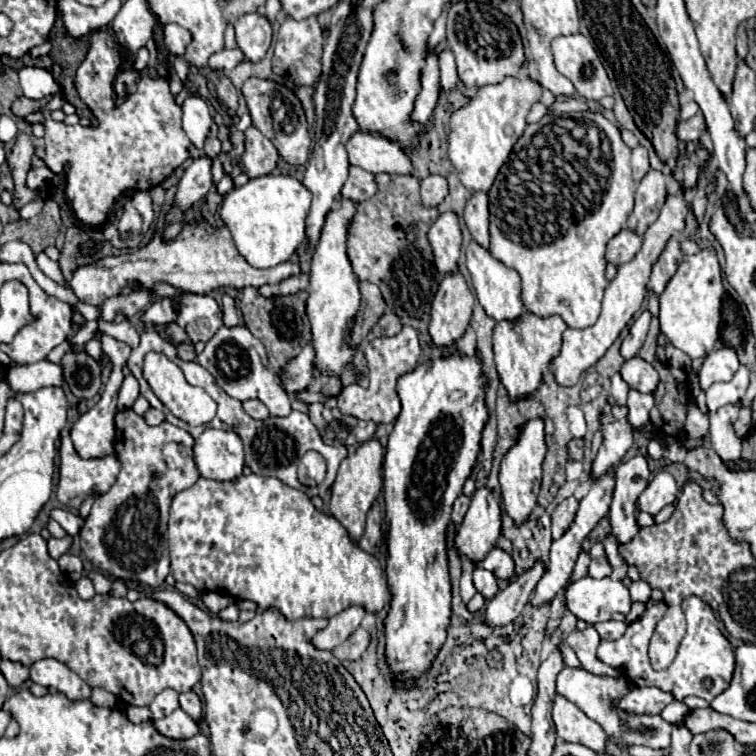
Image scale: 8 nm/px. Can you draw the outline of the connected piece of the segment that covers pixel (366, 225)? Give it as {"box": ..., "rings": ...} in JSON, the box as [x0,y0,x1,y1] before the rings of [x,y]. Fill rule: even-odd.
{"box":[347,174,441,326],"rings":[[[377,174],[375,182],[379,186],[377,194],[371,200],[359,202],[357,214],[349,226],[347,254],[357,278],[377,284],[387,306],[401,322],[417,326],[423,316],[431,314],[431,302],[437,292],[437,282],[441,280],[427,240],[427,230],[437,220],[439,210],[421,204],[419,180],[413,176]],[[413,222],[419,228],[419,238],[409,242],[405,238],[405,228]]]}

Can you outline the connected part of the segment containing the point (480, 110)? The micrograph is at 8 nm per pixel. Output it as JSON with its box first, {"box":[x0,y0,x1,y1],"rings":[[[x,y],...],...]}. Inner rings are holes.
{"box":[449,78,541,192],"rings":[[[505,78],[499,84],[493,86],[483,86],[479,88],[479,92],[469,100],[467,106],[459,108],[457,112],[453,112],[451,116],[451,134],[449,134],[449,158],[459,174],[459,180],[465,188],[469,188],[471,192],[489,192],[491,184],[495,182],[495,176],[499,172],[499,168],[505,164],[505,160],[509,158],[509,152],[513,150],[515,142],[519,140],[519,136],[523,134],[525,126],[527,126],[527,112],[531,108],[533,102],[541,100],[541,86],[537,82],[533,82],[531,78]]]}

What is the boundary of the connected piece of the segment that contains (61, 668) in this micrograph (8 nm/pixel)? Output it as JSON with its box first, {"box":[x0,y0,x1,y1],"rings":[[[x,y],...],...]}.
{"box":[31,658,91,700],"rings":[[[45,658],[31,666],[31,680],[45,688],[55,688],[63,692],[69,700],[87,700],[91,698],[91,688],[71,672],[63,662]]]}

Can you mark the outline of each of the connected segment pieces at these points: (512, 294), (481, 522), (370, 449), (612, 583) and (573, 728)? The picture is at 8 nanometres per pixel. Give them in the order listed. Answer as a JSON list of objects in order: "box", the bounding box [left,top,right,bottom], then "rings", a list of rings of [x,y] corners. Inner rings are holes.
[{"box":[467,242,525,320],"rings":[[[471,242],[467,246],[467,268],[471,274],[471,284],[475,288],[477,300],[483,306],[483,310],[487,312],[487,316],[491,316],[493,320],[519,320],[519,316],[525,312],[523,300],[521,300],[521,280],[519,274],[511,268],[507,268],[505,264],[501,264],[499,260],[495,260],[489,250],[481,248],[477,242]]]},{"box":[455,488,501,560],"rings":[[[479,488],[457,530],[455,546],[469,560],[483,560],[501,536],[501,498],[491,488]]]},{"box":[329,440,383,540],"rings":[[[367,440],[357,448],[353,456],[347,456],[337,470],[337,478],[331,486],[329,508],[331,508],[331,514],[345,526],[351,540],[359,540],[363,536],[365,516],[381,492],[381,484],[383,484],[381,462],[383,462],[383,446],[379,444],[379,440]]]},{"box":[565,576,631,624],"rings":[[[583,576],[569,582],[565,590],[567,608],[579,620],[597,624],[603,620],[623,620],[631,608],[629,590],[619,580]]]},{"box":[553,696,607,754],"rings":[[[555,696],[553,706],[553,722],[557,726],[557,736],[565,742],[575,742],[591,748],[597,754],[605,752],[607,746],[607,734],[595,720],[587,718],[583,710],[579,710],[573,702],[569,702],[563,696]]]}]

